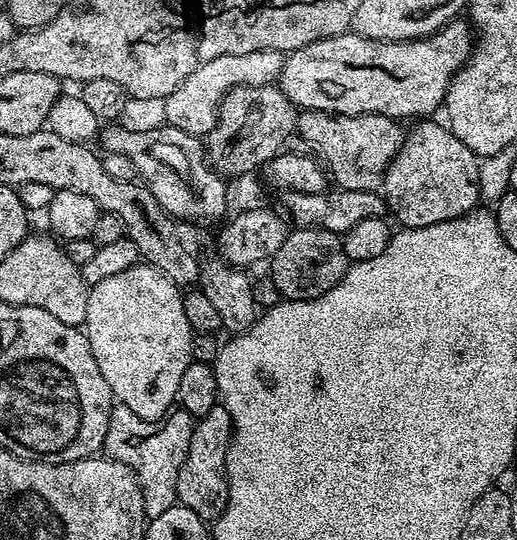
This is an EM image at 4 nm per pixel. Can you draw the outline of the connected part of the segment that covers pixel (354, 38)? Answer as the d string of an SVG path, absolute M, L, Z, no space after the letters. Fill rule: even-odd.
M461 17L433 35L405 43L384 43L352 33L327 37L284 56L279 86L294 107L307 111L389 115L398 121L411 115L429 117L444 104L451 81L469 60L474 42L470 24Z

